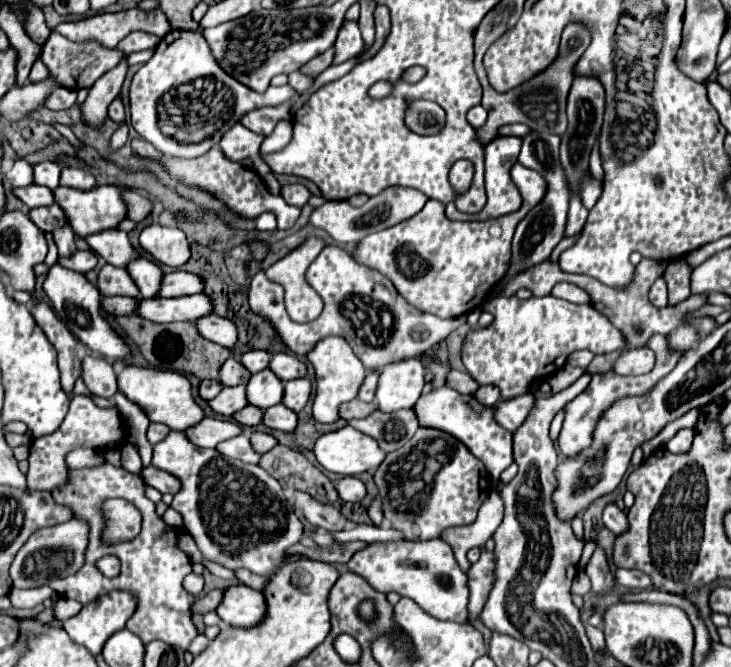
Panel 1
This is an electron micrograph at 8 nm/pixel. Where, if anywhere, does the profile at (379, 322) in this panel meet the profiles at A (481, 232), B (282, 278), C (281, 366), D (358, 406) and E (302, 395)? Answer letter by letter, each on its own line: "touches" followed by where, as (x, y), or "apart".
A: touches (401, 294)
B: touches (307, 283)
C: touches (297, 356)
D: apart
E: apart

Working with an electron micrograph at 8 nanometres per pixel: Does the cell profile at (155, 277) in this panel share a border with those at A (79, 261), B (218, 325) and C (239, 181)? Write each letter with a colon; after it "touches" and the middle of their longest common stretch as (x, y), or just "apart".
A: apart
B: apart
C: apart

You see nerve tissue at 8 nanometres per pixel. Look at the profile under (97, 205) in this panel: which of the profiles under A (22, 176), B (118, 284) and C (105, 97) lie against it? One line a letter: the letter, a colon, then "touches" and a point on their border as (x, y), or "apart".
A: apart
B: apart
C: apart

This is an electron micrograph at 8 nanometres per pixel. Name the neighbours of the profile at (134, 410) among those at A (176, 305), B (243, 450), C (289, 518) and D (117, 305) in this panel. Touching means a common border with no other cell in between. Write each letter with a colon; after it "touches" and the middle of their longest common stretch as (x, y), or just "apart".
A: apart
B: apart
C: touches (151, 454)
D: apart

